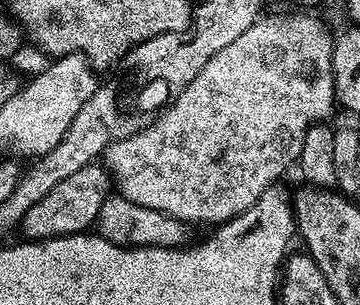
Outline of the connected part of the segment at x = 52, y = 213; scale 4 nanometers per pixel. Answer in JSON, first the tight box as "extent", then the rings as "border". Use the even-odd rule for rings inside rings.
{"extent":[21,164,112,241],"border":[[[102,164],[81,167],[81,171],[69,175],[69,179],[61,179],[61,183],[41,199],[41,203],[29,207],[21,222],[22,236],[29,241],[48,241],[54,237],[88,232],[98,222],[101,207],[112,189],[111,175]]]}

